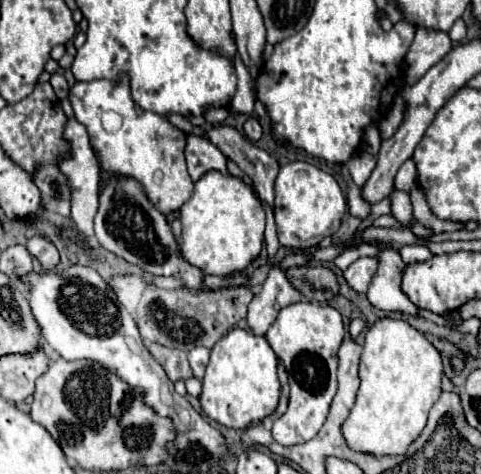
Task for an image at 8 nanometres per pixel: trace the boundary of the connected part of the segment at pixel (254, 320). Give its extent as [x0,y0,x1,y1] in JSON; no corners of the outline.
[247,267,301,335]

